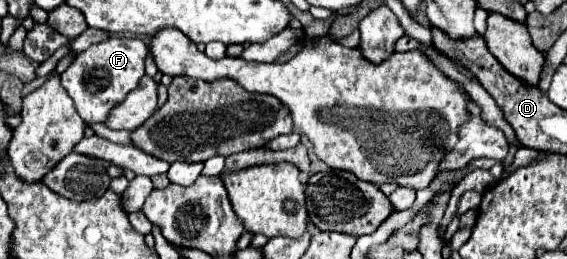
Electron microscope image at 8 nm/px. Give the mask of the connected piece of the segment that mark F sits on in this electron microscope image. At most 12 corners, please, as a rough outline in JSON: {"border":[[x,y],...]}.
{"border":[[108,38],[74,58],[62,82],[86,124],[144,76],[148,46]]}

